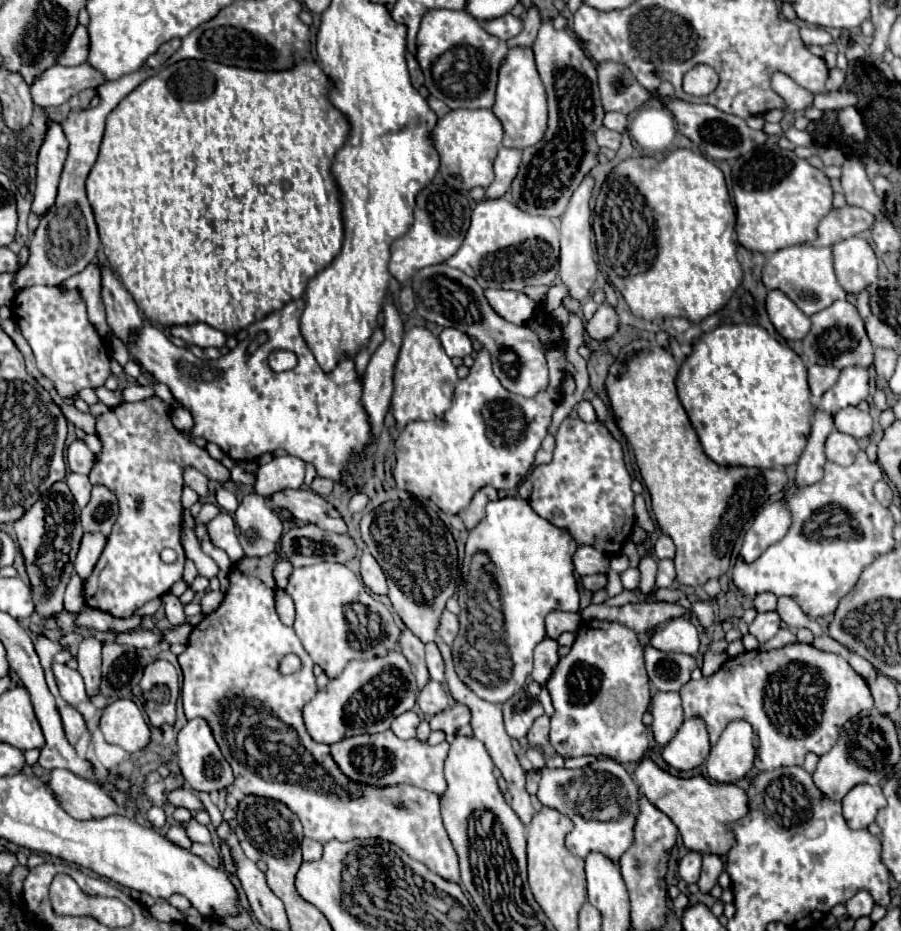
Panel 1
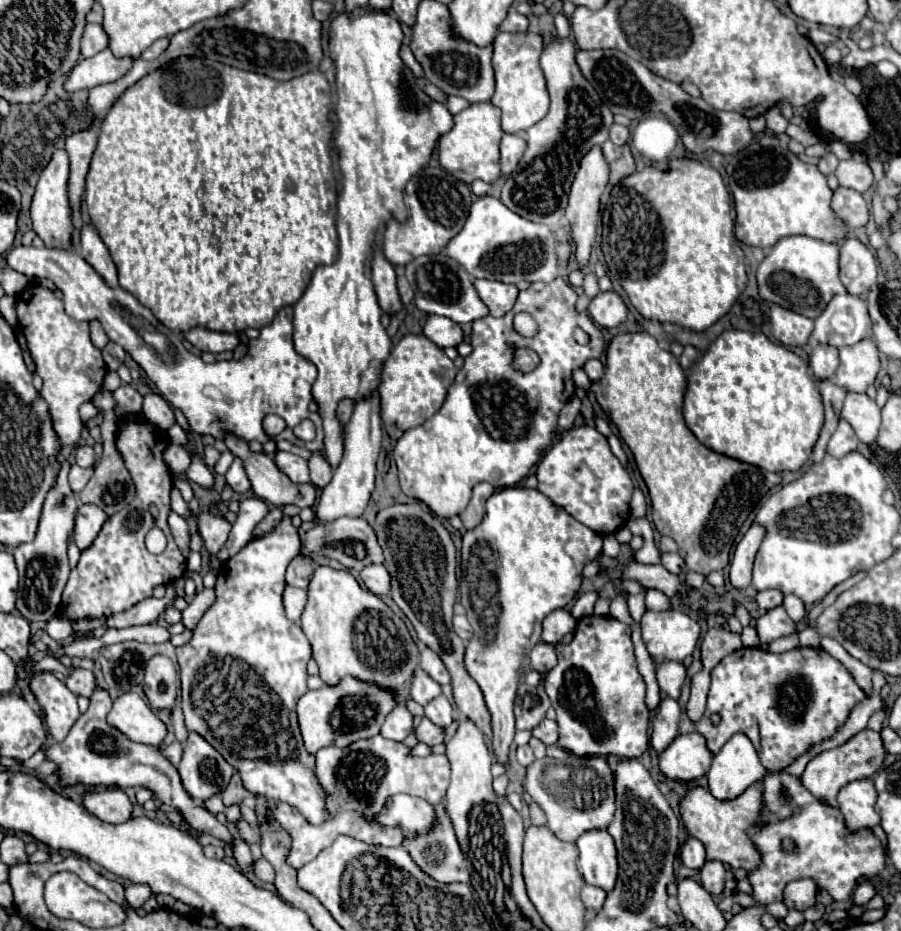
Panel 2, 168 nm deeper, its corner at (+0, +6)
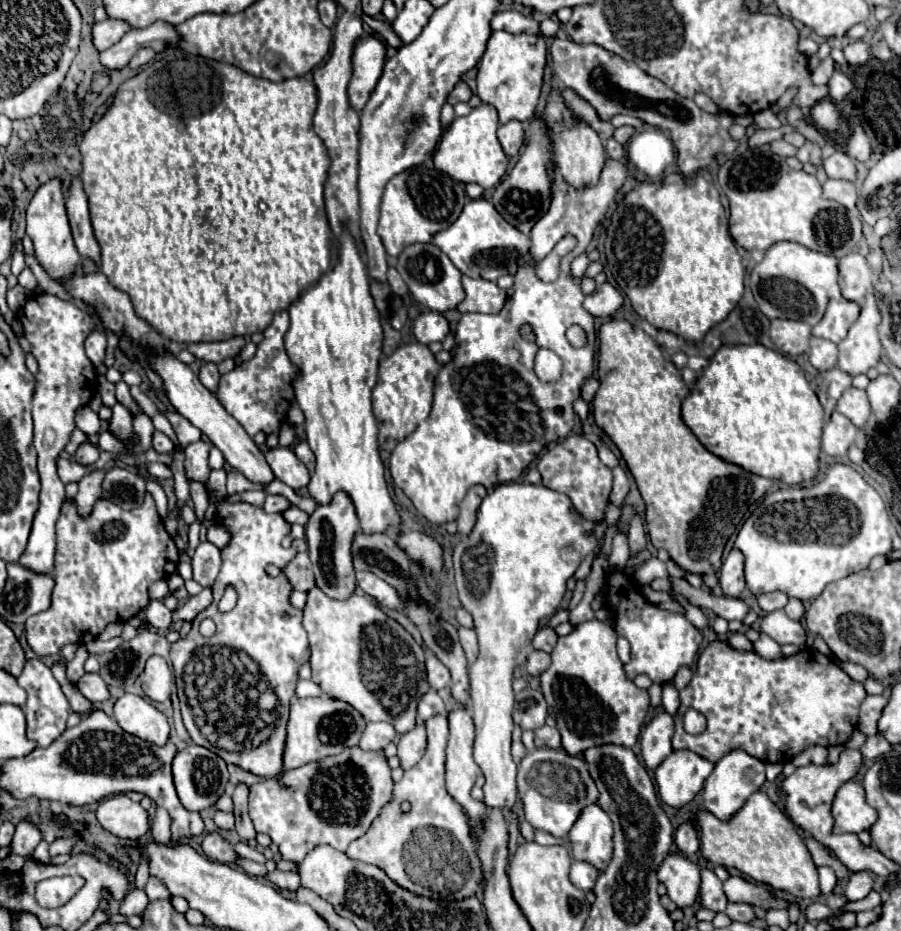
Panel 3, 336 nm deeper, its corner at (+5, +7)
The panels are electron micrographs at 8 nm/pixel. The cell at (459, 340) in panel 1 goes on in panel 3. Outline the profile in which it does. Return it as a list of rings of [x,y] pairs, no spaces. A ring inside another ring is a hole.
[[[428,311],[422,313],[416,321],[414,321],[414,337],[420,343],[434,343],[434,341],[444,341],[444,337],[450,333],[450,325],[444,319],[442,313],[436,311]]]

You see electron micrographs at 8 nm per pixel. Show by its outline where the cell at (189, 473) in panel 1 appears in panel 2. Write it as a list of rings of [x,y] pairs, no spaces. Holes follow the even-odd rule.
[[[169,444],[169,446],[165,448],[165,462],[167,462],[167,466],[169,466],[173,472],[183,472],[183,470],[189,468],[191,456],[189,456],[189,452],[187,452],[183,446]]]

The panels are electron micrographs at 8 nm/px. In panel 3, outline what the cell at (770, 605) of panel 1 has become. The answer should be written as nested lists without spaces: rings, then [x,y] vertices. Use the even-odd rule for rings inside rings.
[[[772,591],[772,593],[762,593],[762,595],[758,595],[758,607],[760,607],[764,613],[782,609],[782,607],[786,605],[786,601],[788,601],[788,597],[786,597],[782,591]]]

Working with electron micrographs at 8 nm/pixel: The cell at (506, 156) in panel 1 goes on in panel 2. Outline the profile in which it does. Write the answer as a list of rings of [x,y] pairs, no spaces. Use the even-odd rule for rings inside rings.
[[[503,134],[501,138],[501,172],[511,174],[523,158],[525,138],[521,134]]]

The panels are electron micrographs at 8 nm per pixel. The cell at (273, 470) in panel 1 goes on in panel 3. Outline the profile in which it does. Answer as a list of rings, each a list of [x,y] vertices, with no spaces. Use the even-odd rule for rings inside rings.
[[[290,447],[270,449],[266,453],[266,461],[272,467],[276,479],[284,481],[294,491],[298,491],[298,489],[302,489],[302,487],[306,487],[310,483],[308,469],[298,461],[298,457],[294,455],[294,451]]]

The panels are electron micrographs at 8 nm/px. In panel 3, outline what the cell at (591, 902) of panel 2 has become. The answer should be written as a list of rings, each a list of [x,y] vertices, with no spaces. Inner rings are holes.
[[[572,861],[570,881],[572,881],[578,889],[582,889],[582,891],[592,891],[596,879],[598,879],[598,873],[596,873],[596,869],[592,869],[592,865],[584,865],[584,863],[580,863],[580,861]]]

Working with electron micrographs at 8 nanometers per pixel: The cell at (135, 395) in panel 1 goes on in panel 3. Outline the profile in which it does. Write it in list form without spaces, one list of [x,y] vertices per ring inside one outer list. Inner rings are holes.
[[[168,411],[168,413],[164,413],[164,415],[166,415],[166,419],[172,423],[172,427],[174,427],[176,435],[178,435],[178,441],[180,441],[182,447],[186,447],[188,443],[200,441],[202,431],[200,431],[198,427],[194,427],[186,417],[182,417],[182,415],[176,413],[176,411]]]

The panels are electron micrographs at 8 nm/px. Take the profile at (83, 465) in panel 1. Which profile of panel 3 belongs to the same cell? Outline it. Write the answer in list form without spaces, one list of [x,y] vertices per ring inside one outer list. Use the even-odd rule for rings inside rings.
[[[82,443],[78,449],[76,449],[76,461],[80,465],[94,465],[98,459],[100,459],[100,451],[96,445],[92,443]]]

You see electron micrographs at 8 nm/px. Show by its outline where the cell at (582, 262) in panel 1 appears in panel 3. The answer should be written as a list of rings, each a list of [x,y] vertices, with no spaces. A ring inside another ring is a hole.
[[[556,87],[548,95],[548,107],[544,111],[544,117],[548,121],[548,127],[552,129],[552,141],[554,141],[554,149],[556,149],[554,161],[556,161],[560,175],[564,177],[564,181],[568,185],[572,185],[574,189],[594,187],[598,183],[600,173],[606,163],[604,145],[602,145],[600,137],[596,135],[596,131],[588,129],[588,125],[584,125],[582,121],[572,119],[568,109],[564,109],[564,101],[560,101],[560,93]]]

